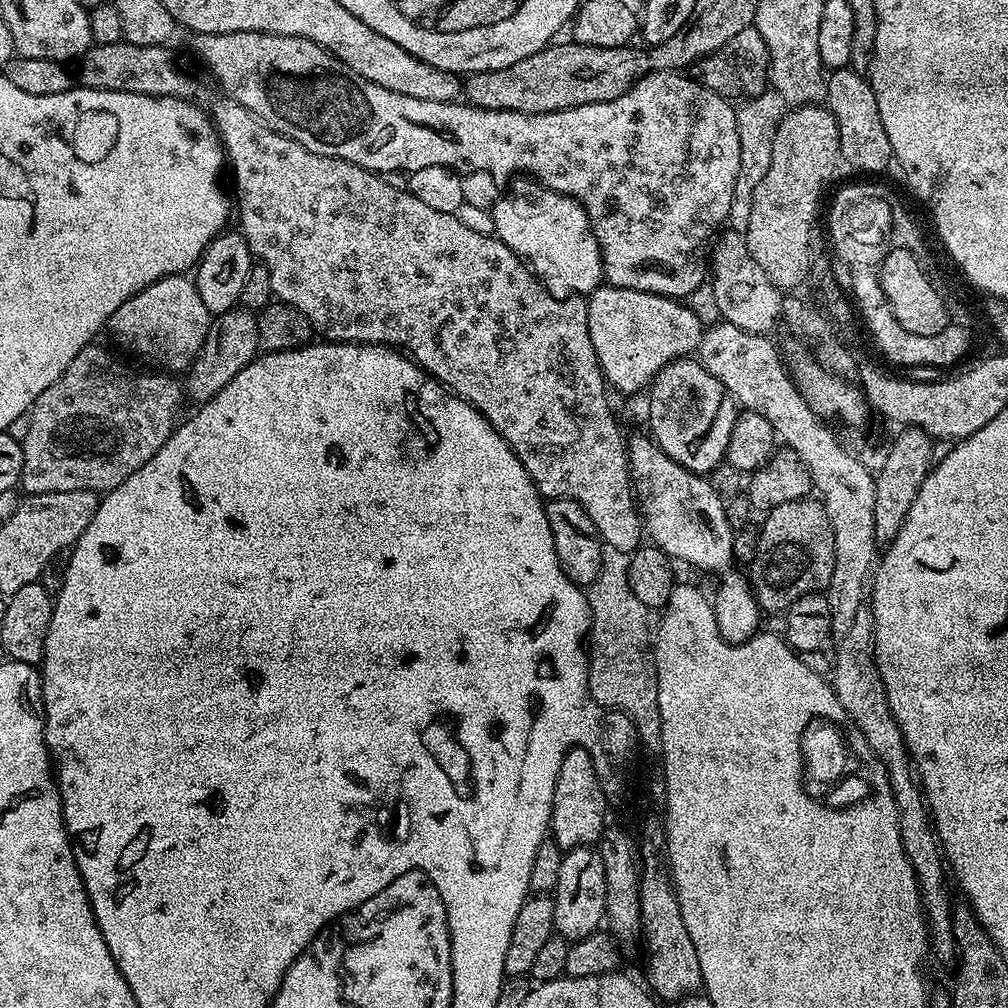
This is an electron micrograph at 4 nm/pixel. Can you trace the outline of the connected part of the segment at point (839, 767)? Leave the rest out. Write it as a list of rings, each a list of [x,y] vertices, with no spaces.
[[[812,712],[808,720],[802,721],[800,736],[794,738],[794,786],[799,788],[800,797],[807,800],[810,806],[825,805],[836,812],[848,812],[854,805],[880,796],[884,786],[888,786],[893,797],[896,797],[891,768],[872,747],[872,741],[865,735],[861,724],[843,728],[841,722],[834,722],[831,717],[823,717],[817,712]]]

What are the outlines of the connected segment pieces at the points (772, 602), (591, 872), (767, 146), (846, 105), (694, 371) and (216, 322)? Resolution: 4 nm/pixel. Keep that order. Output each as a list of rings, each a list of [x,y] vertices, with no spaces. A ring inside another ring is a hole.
[[[816,498],[774,506],[763,520],[764,525],[758,528],[757,553],[747,569],[746,580],[761,613],[784,614],[798,598],[827,589],[834,571],[834,530],[824,505]]]
[[[595,847],[573,848],[564,852],[552,901],[555,935],[562,936],[569,942],[584,940],[587,936],[594,935],[605,923],[606,874],[600,853]]]
[[[769,90],[745,99],[744,105],[736,108],[736,125],[738,126],[738,146],[740,157],[738,158],[738,178],[734,182],[734,198],[730,202],[730,214],[727,223],[737,232],[745,233],[750,222],[751,202],[758,184],[766,177],[770,169],[775,131],[778,130],[785,113],[790,105],[784,100],[782,94]]]
[[[851,67],[837,68],[827,73],[826,83],[826,107],[837,120],[840,155],[843,163],[853,164],[860,172],[880,172],[888,163],[891,165],[894,157],[890,138],[886,134],[886,126],[882,126],[882,114],[878,114],[878,98],[874,98],[874,90],[869,77],[856,72]]]
[[[699,359],[675,360],[651,380],[647,431],[654,443],[667,456],[674,458],[674,462],[686,466],[686,470],[697,474],[715,473],[725,463],[728,439],[736,425],[735,415],[720,416],[724,400],[726,393],[722,382],[706,371]]]
[[[237,306],[229,312],[219,313],[213,319],[199,354],[186,369],[186,375],[182,380],[187,399],[189,401],[192,399],[193,405],[199,406],[214,398],[214,394],[218,394],[218,390],[222,390],[226,382],[230,382],[230,378],[238,374],[238,370],[242,370],[249,362],[256,359],[260,348],[256,318],[255,311]]]

